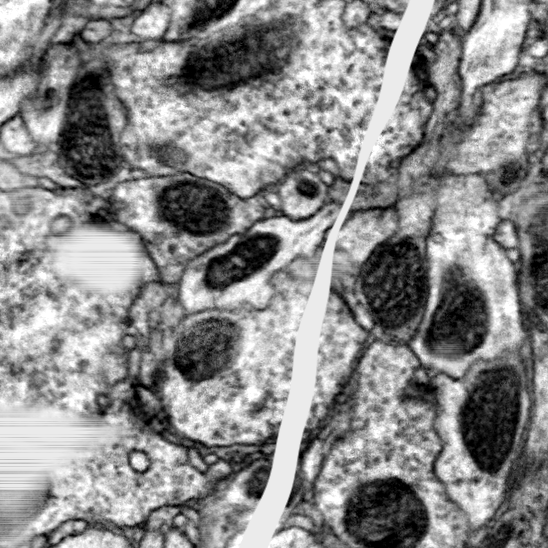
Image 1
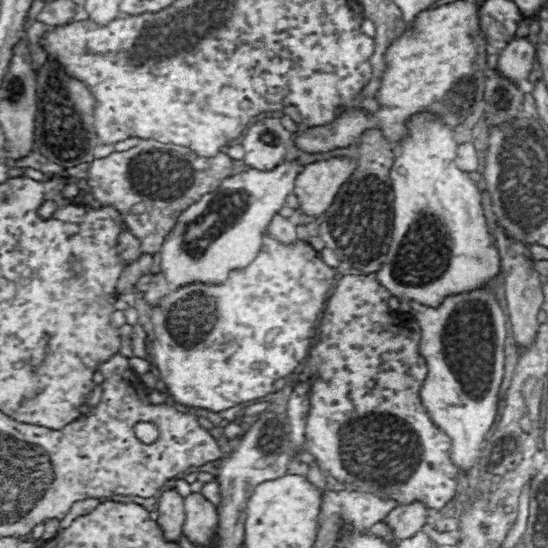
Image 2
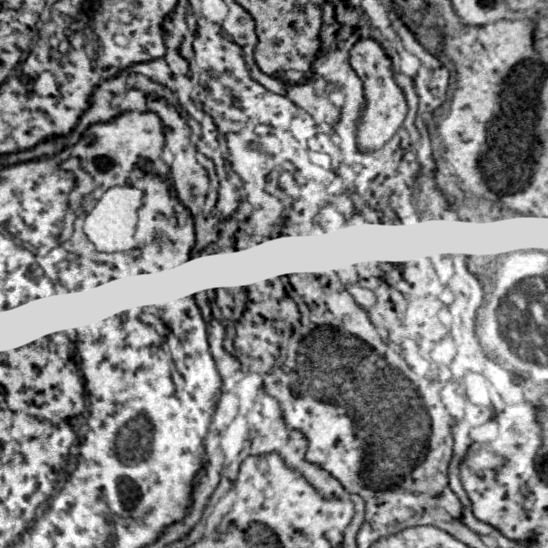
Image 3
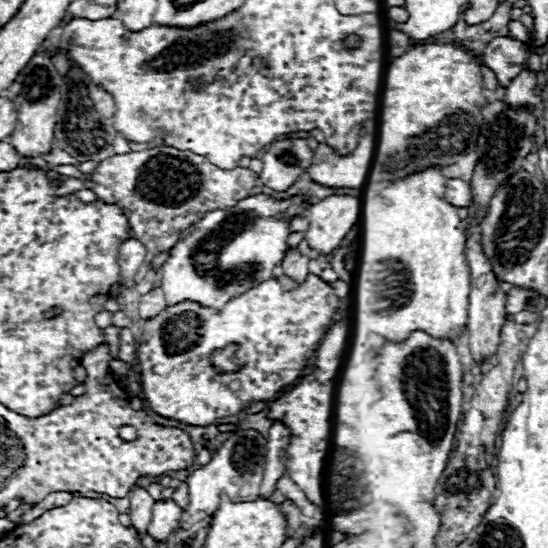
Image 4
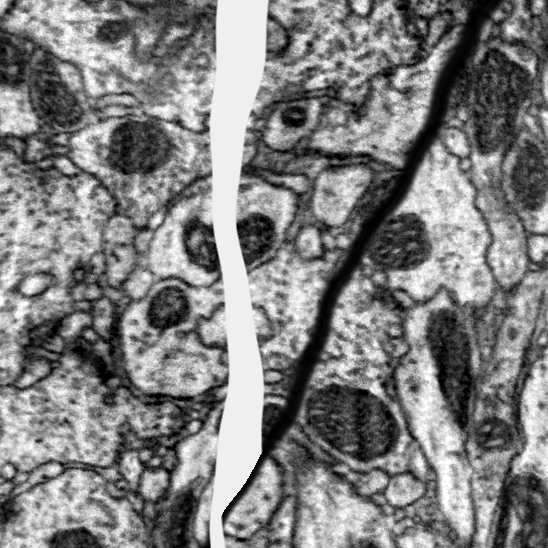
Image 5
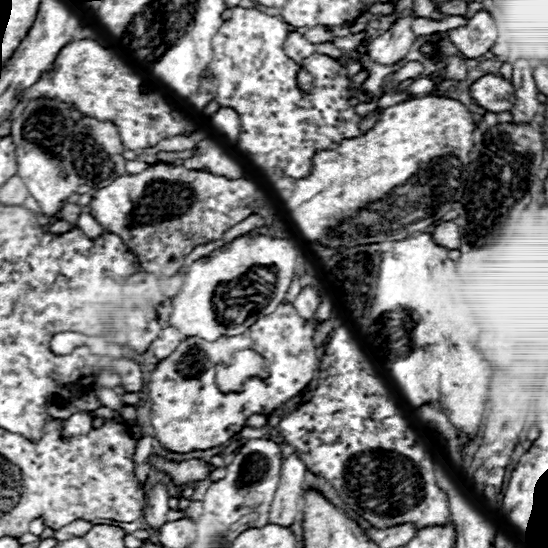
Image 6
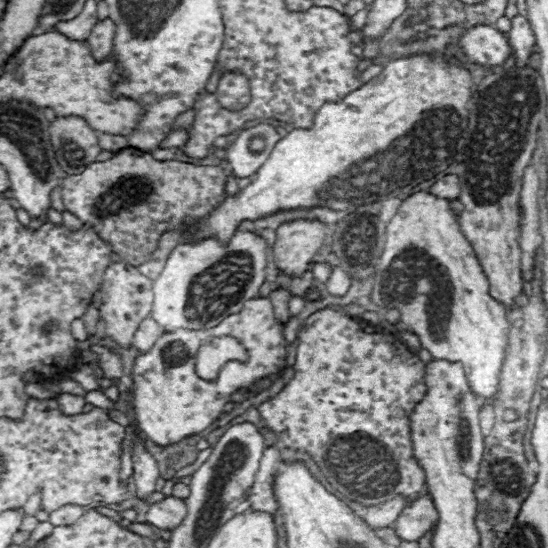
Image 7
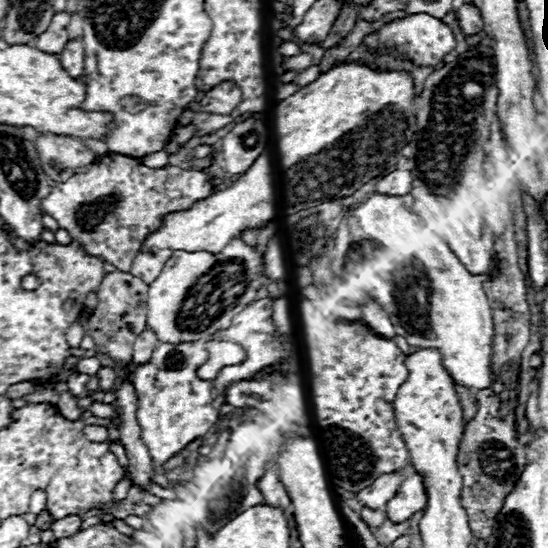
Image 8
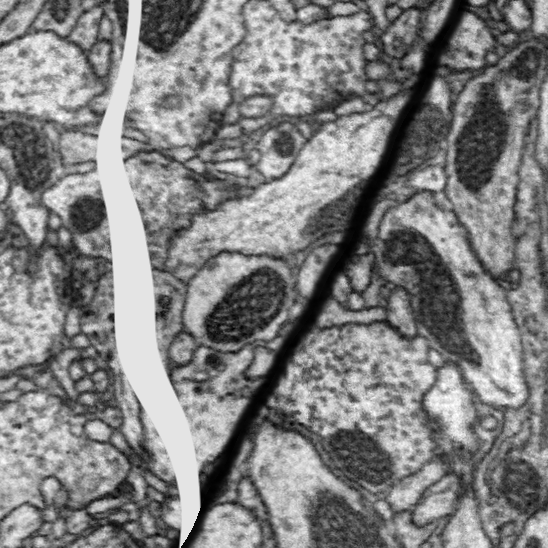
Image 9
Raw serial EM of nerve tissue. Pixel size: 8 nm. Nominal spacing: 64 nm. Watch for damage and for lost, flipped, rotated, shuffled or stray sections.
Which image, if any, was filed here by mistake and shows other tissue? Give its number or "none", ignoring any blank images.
3

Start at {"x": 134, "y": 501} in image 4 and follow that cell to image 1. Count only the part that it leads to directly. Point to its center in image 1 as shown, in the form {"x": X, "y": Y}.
{"x": 151, "y": 547}

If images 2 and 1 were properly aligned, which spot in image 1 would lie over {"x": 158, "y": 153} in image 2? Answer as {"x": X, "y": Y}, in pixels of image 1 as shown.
{"x": 189, "y": 186}

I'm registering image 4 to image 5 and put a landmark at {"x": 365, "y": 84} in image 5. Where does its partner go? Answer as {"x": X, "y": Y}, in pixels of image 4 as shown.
{"x": 352, "y": 121}

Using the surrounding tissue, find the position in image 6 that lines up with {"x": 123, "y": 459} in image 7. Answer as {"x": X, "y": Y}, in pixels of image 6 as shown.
{"x": 136, "y": 474}

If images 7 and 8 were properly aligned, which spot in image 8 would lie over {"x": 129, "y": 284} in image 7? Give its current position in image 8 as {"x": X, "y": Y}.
{"x": 125, "y": 291}

